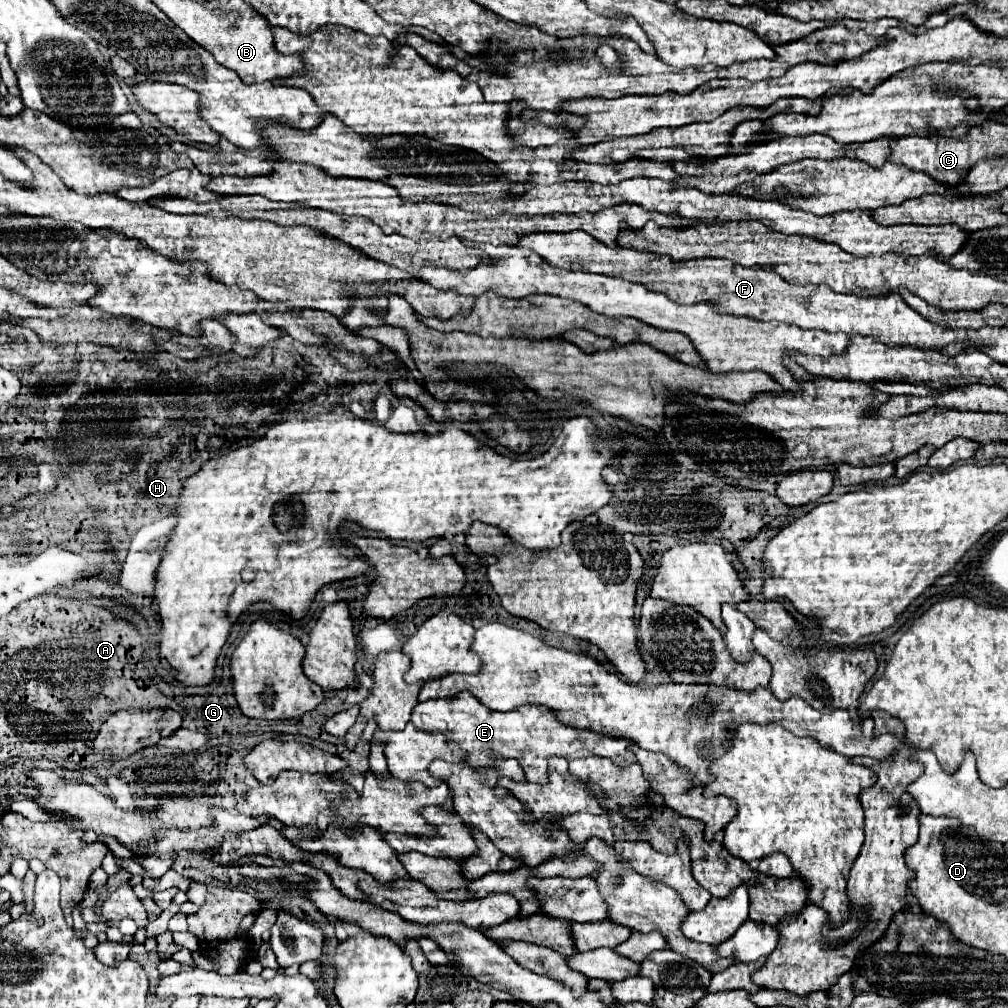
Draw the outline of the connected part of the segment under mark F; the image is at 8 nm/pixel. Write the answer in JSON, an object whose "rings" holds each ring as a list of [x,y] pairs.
{"rings":[[[585,231],[569,233],[529,233],[519,237],[517,247],[525,247],[545,257],[551,265],[601,273],[627,279],[631,283],[641,283],[651,291],[671,295],[675,303],[715,303],[721,313],[747,315],[761,321],[783,321],[797,325],[801,329],[821,329],[827,333],[847,333],[847,335],[873,335],[877,341],[889,347],[913,345],[917,349],[941,351],[947,345],[945,331],[959,331],[939,327],[923,319],[917,311],[905,305],[899,293],[887,297],[855,297],[833,293],[827,285],[793,285],[779,277],[775,271],[765,269],[745,269],[729,259],[691,259],[675,263],[669,257],[651,257],[649,251],[633,251],[623,247],[609,247]]]}

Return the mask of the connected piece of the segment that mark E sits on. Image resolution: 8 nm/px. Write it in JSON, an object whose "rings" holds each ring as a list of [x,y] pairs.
{"rings":[[[469,691],[459,693],[451,699],[429,699],[425,703],[419,703],[413,709],[411,723],[425,731],[425,733],[443,733],[447,741],[457,743],[465,757],[461,763],[467,763],[471,767],[485,767],[489,765],[493,755],[501,757],[513,757],[523,767],[525,779],[533,783],[545,783],[547,781],[547,757],[559,755],[565,759],[577,759],[587,755],[601,755],[613,759],[617,765],[625,765],[635,761],[631,747],[631,741],[627,739],[611,739],[607,735],[597,735],[591,731],[579,731],[573,727],[567,727],[555,719],[551,711],[543,711],[539,705],[521,705],[509,713],[491,711],[485,705],[481,705]]]}

